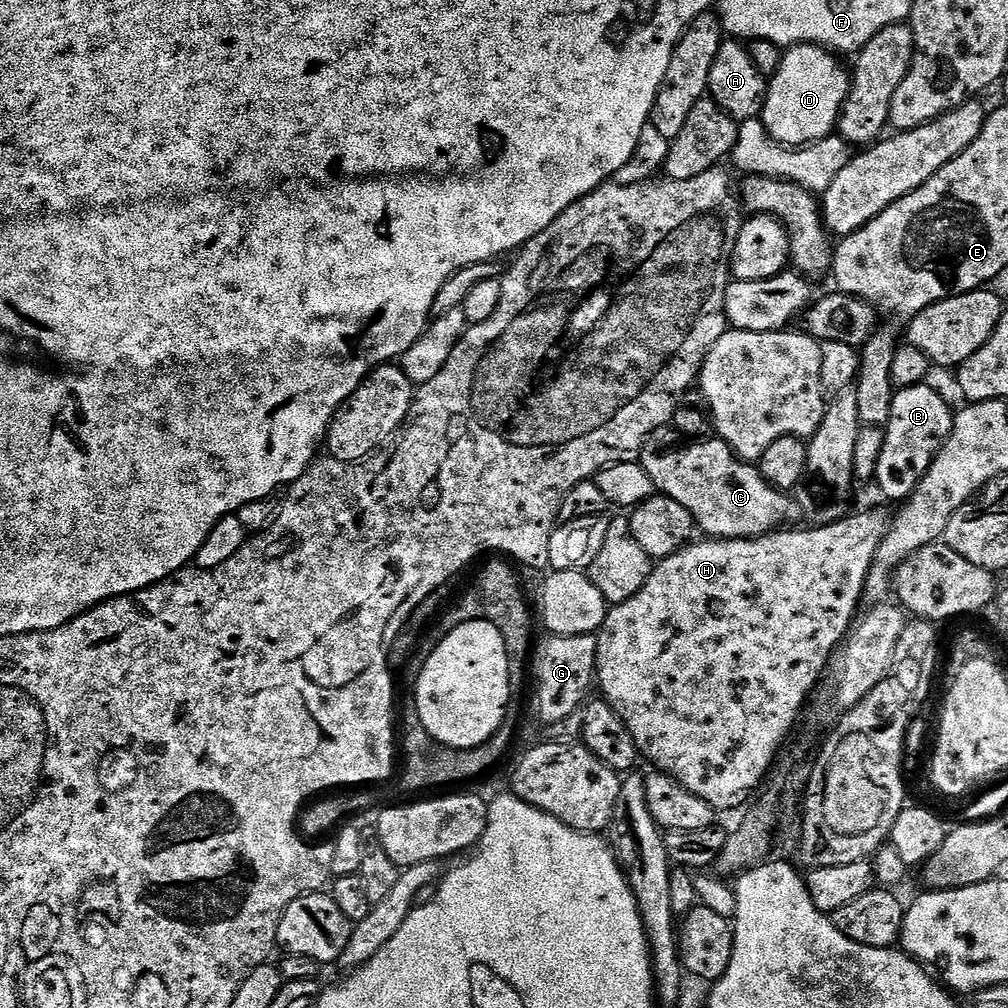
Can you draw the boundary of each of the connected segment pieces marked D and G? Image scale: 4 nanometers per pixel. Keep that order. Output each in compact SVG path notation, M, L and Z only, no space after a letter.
M794 44L781 55L780 65L768 80L764 108L759 118L771 140L802 148L836 132L836 123L848 97L850 72L829 49L818 44Z
M549 635L535 645L530 668L536 671L536 712L544 724L560 724L581 711L596 678L596 636Z

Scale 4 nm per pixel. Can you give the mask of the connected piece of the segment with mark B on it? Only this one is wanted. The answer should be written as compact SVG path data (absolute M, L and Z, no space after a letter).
M928 382L915 384L909 388L895 389L892 393L890 418L887 424L883 425L882 454L878 454L878 466L874 477L874 484L880 487L881 494L888 500L903 502L912 495L912 491L920 485L922 478L930 470L941 444L952 433L954 408L944 401L944 396L938 389L931 388L930 385Z

